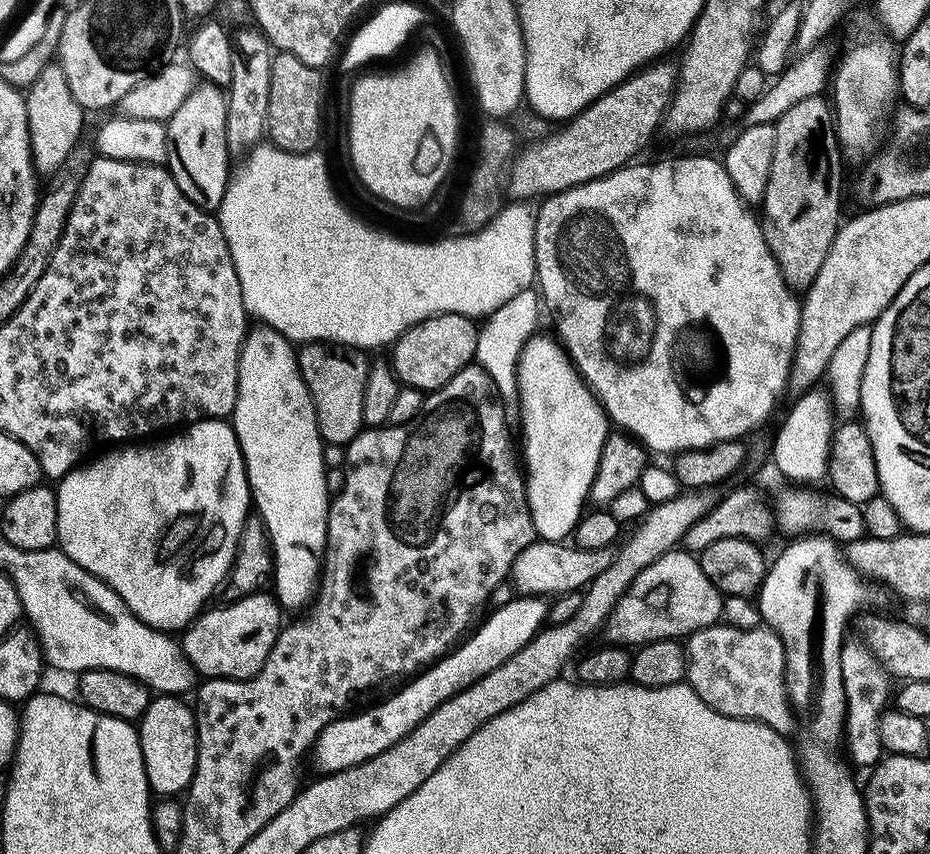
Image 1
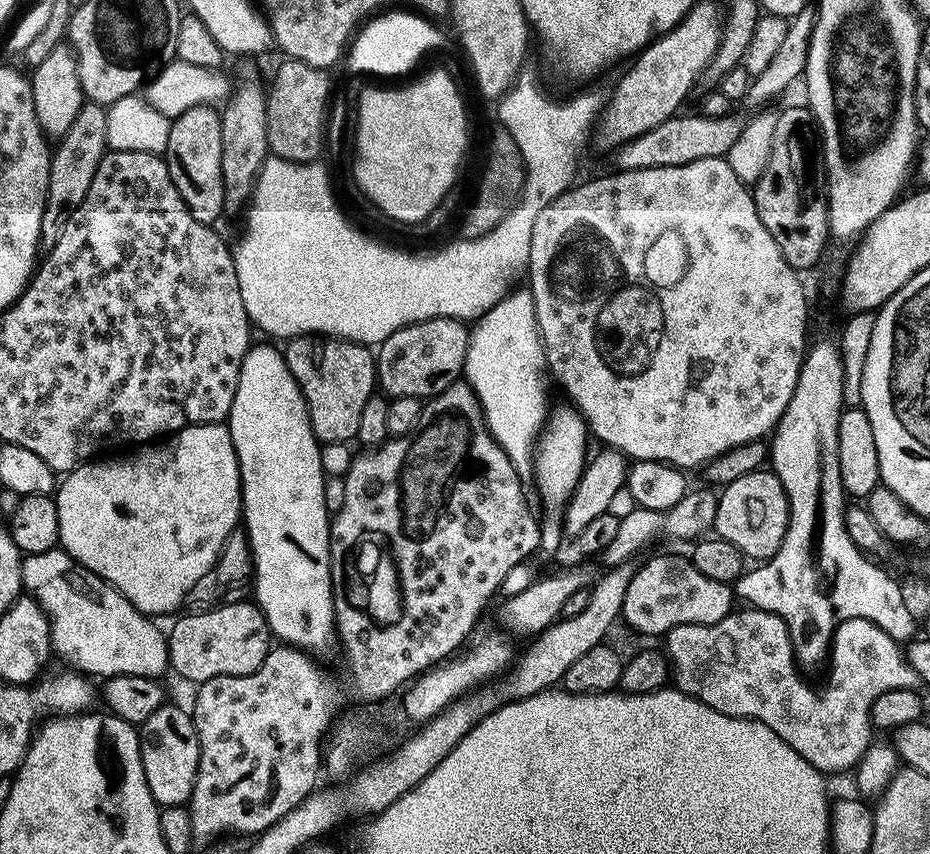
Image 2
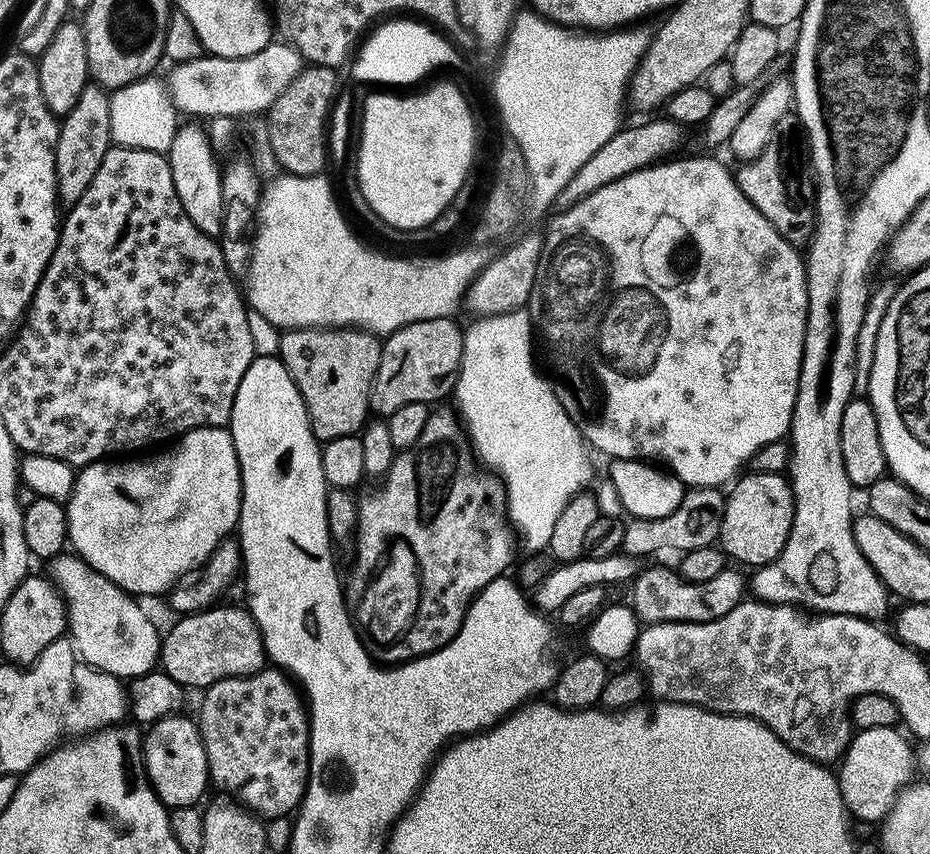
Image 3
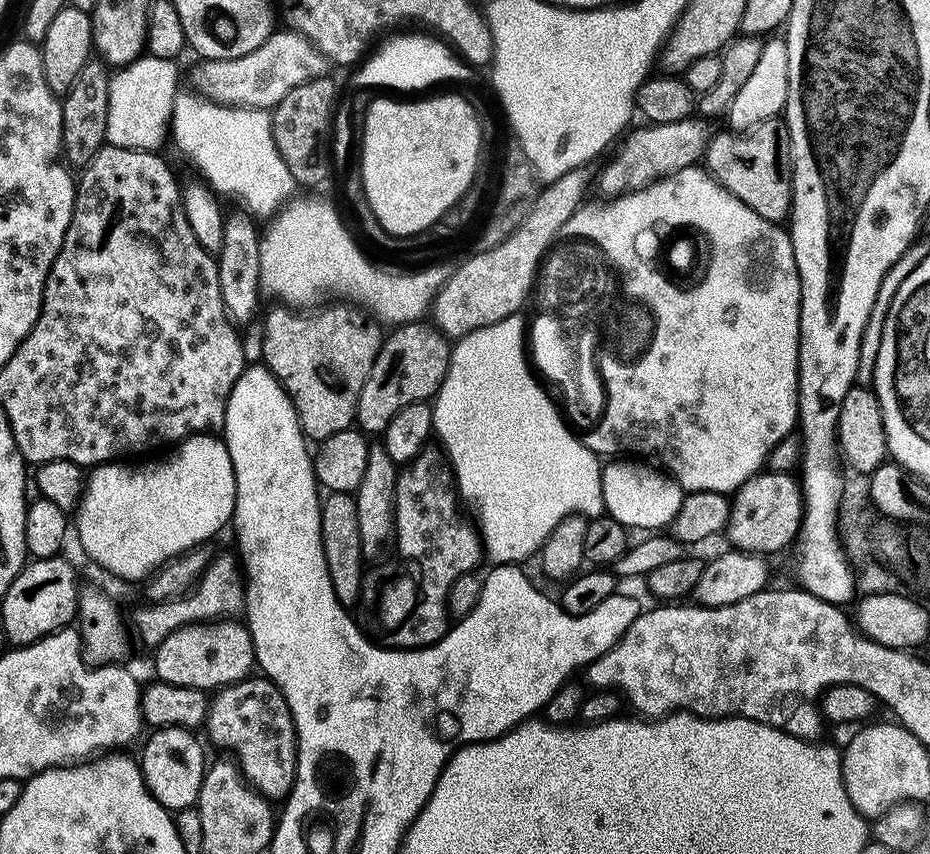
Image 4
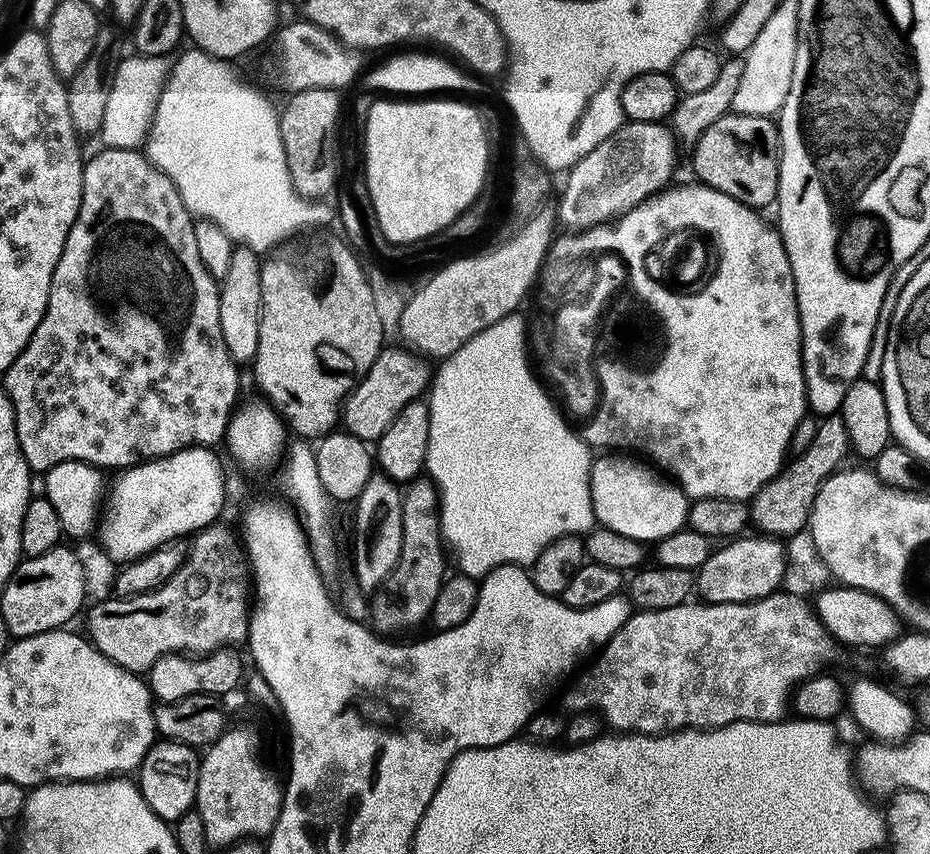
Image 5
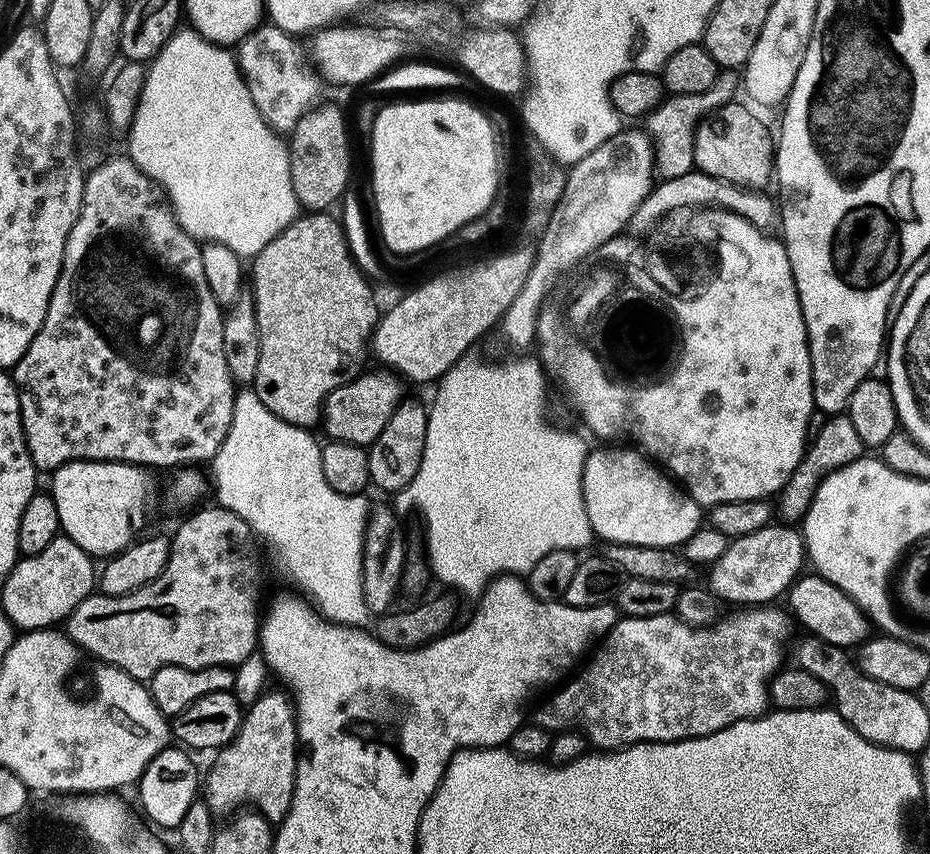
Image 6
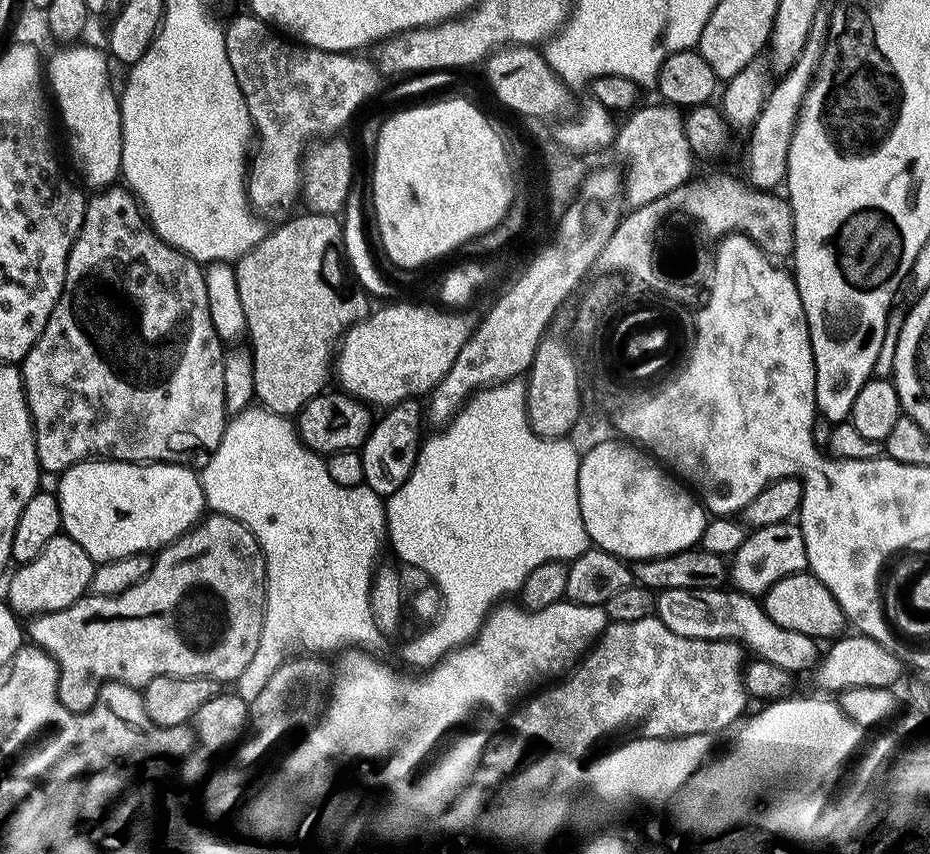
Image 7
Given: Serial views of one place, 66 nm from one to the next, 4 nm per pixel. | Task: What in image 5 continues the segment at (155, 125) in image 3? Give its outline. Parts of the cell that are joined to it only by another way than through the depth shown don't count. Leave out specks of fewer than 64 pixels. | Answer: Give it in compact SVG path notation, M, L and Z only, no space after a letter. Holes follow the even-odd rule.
M128 54L119 61L98 133L99 139L104 139L103 143L107 147L139 149L147 141L160 95L168 82L169 71L168 56Z

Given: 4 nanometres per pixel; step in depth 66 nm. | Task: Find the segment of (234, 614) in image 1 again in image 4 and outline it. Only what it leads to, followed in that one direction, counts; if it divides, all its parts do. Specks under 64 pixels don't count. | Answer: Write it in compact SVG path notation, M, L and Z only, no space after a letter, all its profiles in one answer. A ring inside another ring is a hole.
M236 620L196 623L173 631L159 643L154 654L155 677L178 687L194 687L205 692L247 679L255 667L253 642L247 627Z

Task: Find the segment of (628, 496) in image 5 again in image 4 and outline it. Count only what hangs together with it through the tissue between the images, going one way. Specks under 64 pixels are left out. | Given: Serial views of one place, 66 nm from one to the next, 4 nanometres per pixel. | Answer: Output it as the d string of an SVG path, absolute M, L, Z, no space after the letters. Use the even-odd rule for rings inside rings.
M616 458L603 465L600 474L600 493L604 499L604 512L628 530L667 529L682 506L686 495L684 489L672 479L671 475L665 474L659 467L647 468L644 465L647 463L627 464L624 460L627 459Z

